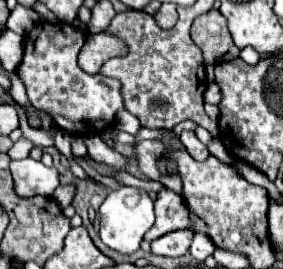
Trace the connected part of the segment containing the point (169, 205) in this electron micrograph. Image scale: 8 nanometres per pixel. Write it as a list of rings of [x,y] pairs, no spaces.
[[[163,188],[155,200],[155,224],[145,234],[145,240],[153,242],[163,234],[169,234],[173,230],[185,230],[185,228],[191,228],[187,202],[181,196],[177,196],[173,190]]]

